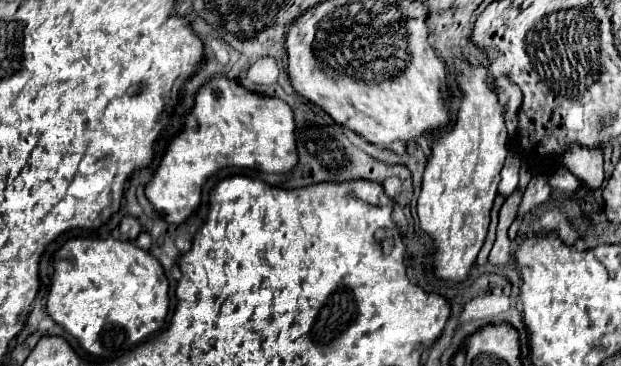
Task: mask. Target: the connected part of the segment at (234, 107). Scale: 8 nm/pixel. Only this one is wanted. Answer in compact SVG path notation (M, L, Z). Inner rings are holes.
M216 76L208 84L204 84L196 94L196 104L192 112L186 116L186 128L170 142L160 162L160 168L146 186L146 196L154 204L154 208L166 216L164 218L166 222L182 224L200 206L202 188L206 180L220 168L238 166L238 168L252 168L276 174L290 172L298 164L294 128L296 128L294 114L286 102L282 102L280 98L254 94L226 76Z

